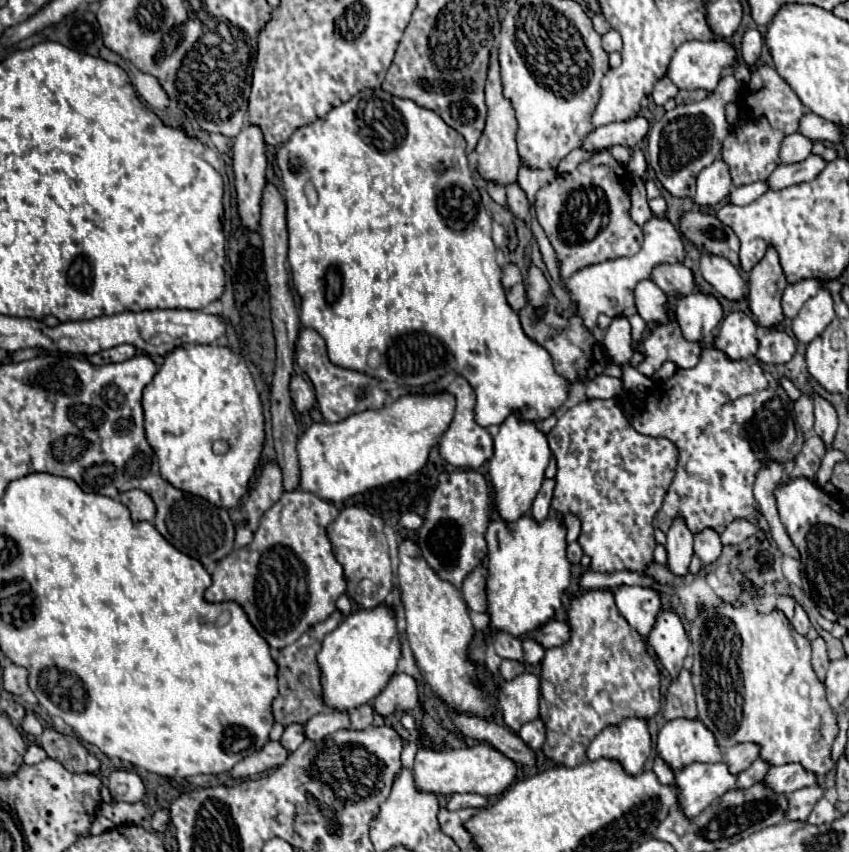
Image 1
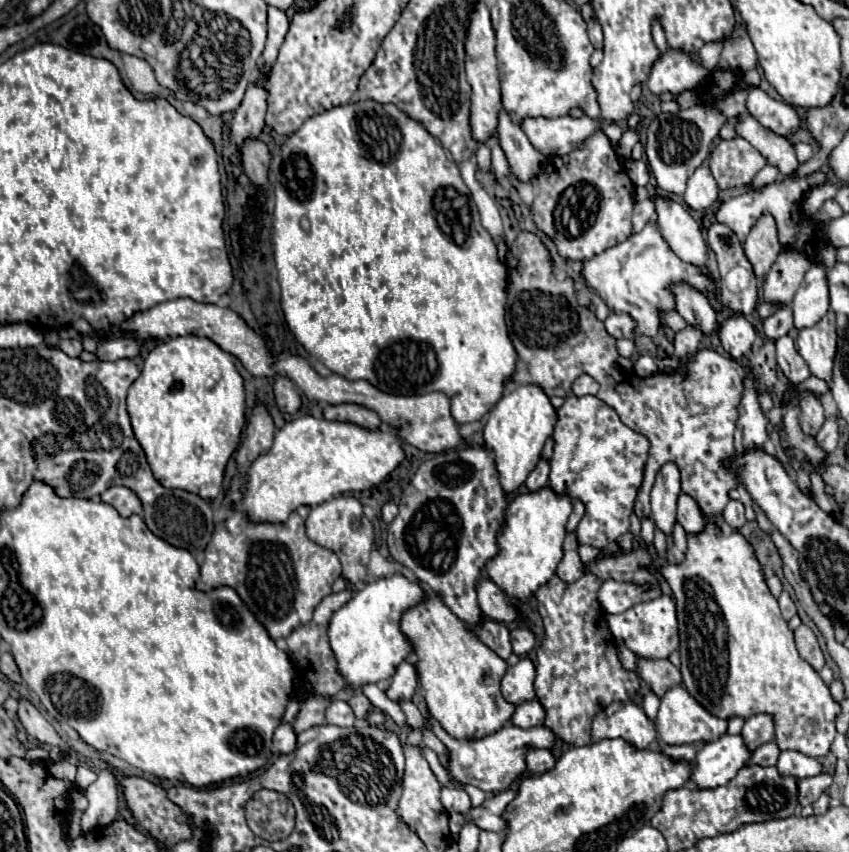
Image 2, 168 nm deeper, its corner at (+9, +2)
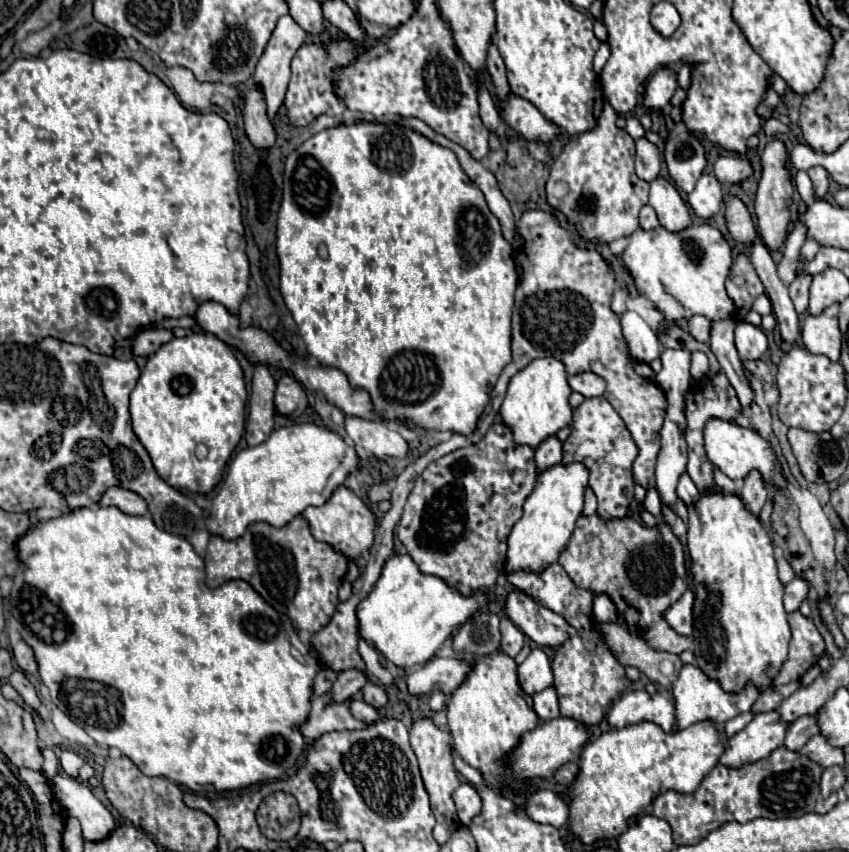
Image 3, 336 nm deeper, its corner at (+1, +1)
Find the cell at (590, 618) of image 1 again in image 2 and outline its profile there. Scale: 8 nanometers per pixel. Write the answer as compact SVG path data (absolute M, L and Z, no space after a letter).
M583 574L579 580L567 584L559 576L553 576L549 582L537 588L535 600L539 606L539 614L545 624L545 638L537 650L537 678L535 692L541 704L545 706L547 718L545 726L551 728L557 738L571 746L585 746L591 740L591 722L593 716L609 706L611 702L627 702L633 700L639 690L639 676L635 672L627 672L621 668L617 658L617 644L609 632L605 622L605 614L597 600L597 590L601 580L593 574Z

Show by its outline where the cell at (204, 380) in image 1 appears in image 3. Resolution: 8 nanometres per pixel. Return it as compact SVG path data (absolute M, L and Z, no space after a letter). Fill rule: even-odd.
M193 333L187 337L175 337L165 343L153 357L147 359L145 369L131 393L131 421L133 431L153 459L153 465L165 483L175 489L191 489L195 493L211 493L225 471L225 465L235 451L243 431L245 431L245 405L247 405L247 387L243 371L239 367L233 351L211 333ZM205 443L209 447L207 455L199 461L195 457L195 445Z

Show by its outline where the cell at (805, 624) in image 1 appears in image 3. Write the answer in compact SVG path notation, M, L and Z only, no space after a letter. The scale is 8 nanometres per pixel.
M795 577L789 585L785 585L785 611L795 613L805 597L807 597L807 583Z

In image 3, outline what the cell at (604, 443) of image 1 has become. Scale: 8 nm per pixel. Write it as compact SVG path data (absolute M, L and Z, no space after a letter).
M589 397L577 409L573 409L571 435L563 443L563 465L583 463L589 469L589 487L597 495L597 515L603 521L625 519L631 513L635 479L631 473L633 461L639 449L625 427L625 421L605 397Z

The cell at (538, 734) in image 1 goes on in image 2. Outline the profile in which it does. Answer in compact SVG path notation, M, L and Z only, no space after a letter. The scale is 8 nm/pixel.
M533 698L529 702L523 702L517 706L517 712L513 714L511 720L515 726L519 728L533 728L533 726L541 726L545 722L545 708L541 706L539 698Z

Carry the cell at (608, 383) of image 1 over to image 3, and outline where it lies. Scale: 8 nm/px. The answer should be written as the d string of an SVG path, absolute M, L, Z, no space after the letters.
M579 373L569 379L569 387L583 397L599 397L605 391L605 381L595 373Z

